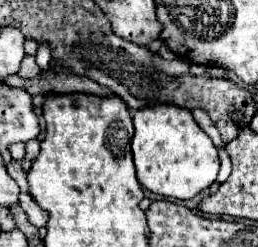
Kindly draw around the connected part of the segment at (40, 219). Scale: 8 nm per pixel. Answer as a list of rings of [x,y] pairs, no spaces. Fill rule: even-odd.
[[[20,192],[20,206],[24,208],[24,212],[28,214],[28,218],[30,218],[30,222],[32,222],[34,226],[38,226],[38,228],[40,228],[40,226],[46,226],[46,222],[48,222],[48,212],[42,210],[28,192]]]

